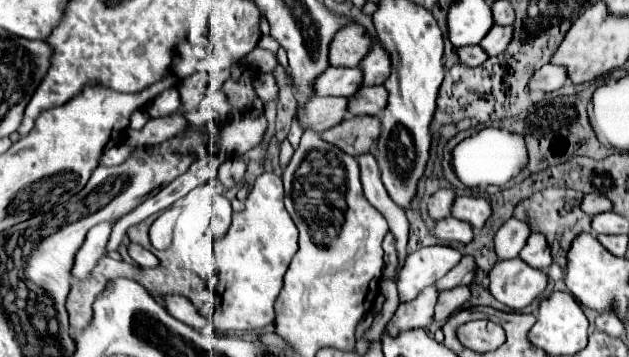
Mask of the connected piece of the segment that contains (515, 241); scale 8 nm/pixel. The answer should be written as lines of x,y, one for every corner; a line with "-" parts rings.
515,217
509,219
505,225
501,225
501,229
495,233
495,239
493,239
497,257
501,261
515,259
519,251
523,249
529,235
531,235
531,229
527,229
523,221
515,221

